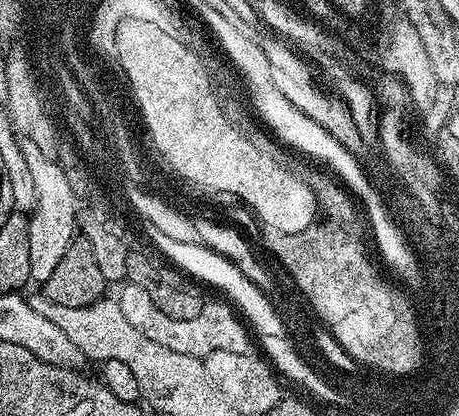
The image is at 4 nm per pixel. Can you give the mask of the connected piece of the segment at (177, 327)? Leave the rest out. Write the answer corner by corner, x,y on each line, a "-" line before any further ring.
124,284
124,289
117,294
117,300
121,307
121,315
145,339
153,339
161,347
169,347
169,351
177,351
181,355
193,355
197,358
205,358
213,351
237,351
238,353
248,352
252,348
251,341
247,338
248,326
241,320
240,314
226,300
211,301
200,304
199,308
190,315
181,319
173,319
149,299
149,293
132,285

